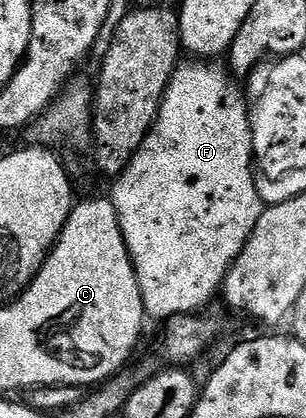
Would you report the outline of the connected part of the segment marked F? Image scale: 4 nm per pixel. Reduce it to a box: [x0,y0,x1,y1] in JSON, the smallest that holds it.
[111,61,263,321]

